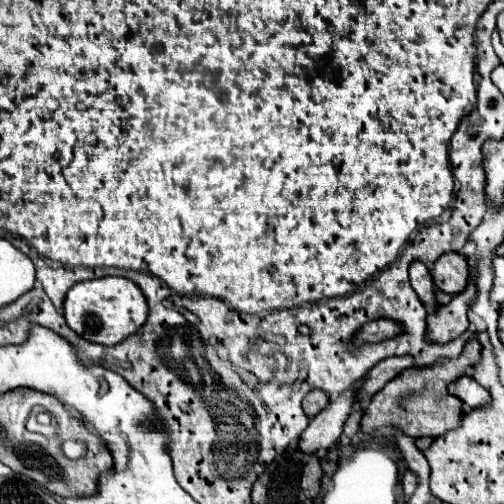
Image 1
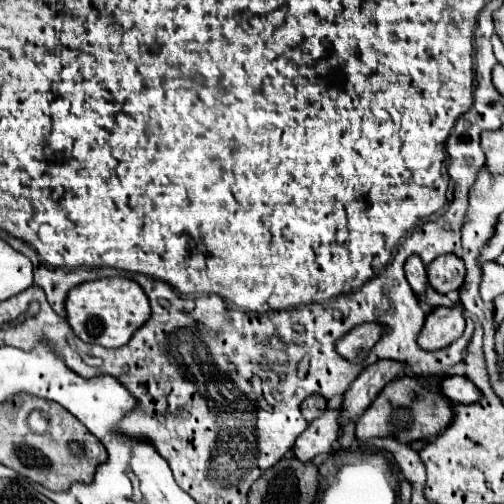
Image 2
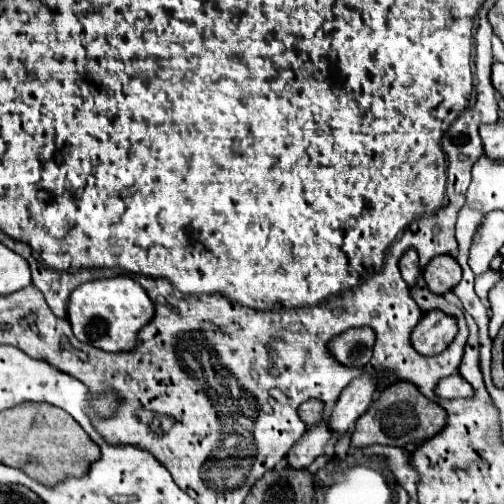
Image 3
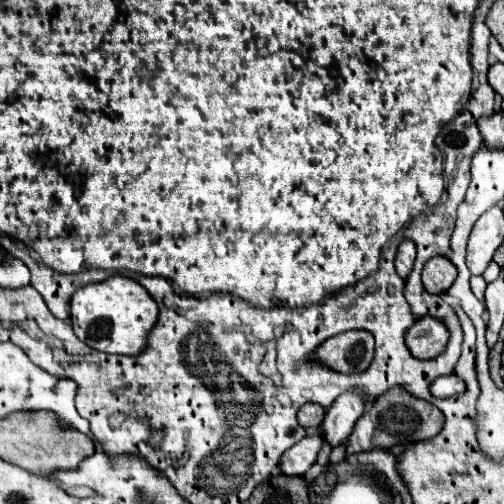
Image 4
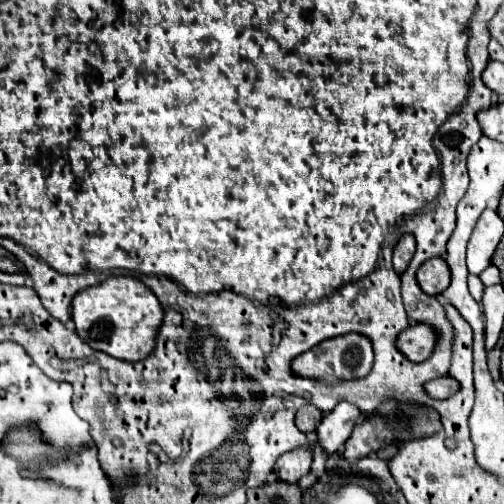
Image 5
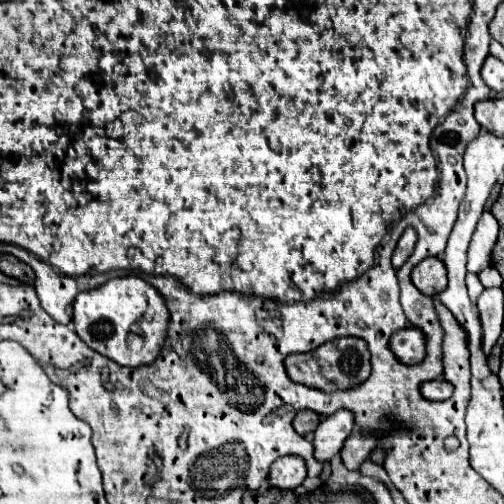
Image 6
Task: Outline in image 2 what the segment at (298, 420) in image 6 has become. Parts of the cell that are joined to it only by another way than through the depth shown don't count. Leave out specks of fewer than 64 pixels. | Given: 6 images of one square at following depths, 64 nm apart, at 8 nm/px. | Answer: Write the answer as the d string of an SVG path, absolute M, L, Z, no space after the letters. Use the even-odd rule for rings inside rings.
M310 396L310 398L306 398L306 400L302 402L302 406L300 406L300 412L302 412L302 416L304 416L308 422L312 422L312 420L318 418L318 416L322 416L324 410L326 410L326 400L324 400L322 396Z

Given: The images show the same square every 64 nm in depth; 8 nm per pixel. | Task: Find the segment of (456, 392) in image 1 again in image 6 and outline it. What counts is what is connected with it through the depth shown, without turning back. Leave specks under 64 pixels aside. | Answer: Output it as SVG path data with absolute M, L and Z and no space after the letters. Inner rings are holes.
M446 380L424 382L424 398L426 400L444 400L444 398L450 398L452 392L454 392L454 386Z

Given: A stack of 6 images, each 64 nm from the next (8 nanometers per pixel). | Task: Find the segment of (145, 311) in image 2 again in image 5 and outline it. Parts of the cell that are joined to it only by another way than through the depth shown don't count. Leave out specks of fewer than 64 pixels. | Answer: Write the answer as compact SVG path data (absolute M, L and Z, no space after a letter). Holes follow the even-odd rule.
M110 276L108 280L78 292L72 300L72 320L78 336L94 350L106 352L124 362L138 362L154 352L164 310L156 294L138 278Z

